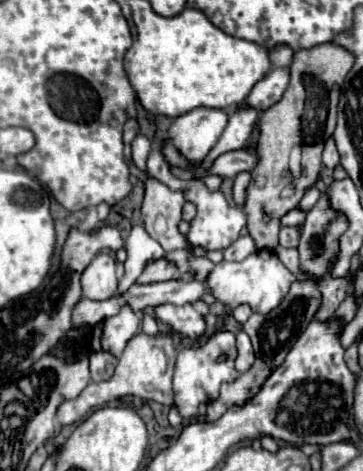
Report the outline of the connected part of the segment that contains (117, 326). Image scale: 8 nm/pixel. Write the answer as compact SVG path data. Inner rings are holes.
M122 307L118 315L104 319L102 327L102 349L110 351L112 355L120 355L126 343L136 335L140 325L138 315L130 307Z

